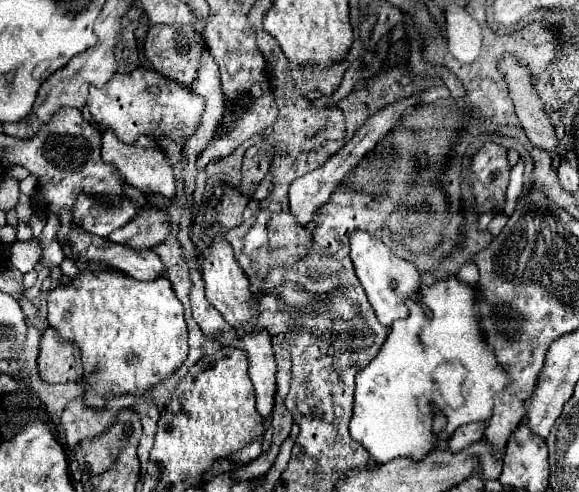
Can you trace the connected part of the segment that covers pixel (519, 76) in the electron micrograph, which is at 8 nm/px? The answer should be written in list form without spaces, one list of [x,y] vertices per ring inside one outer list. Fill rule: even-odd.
[[[510,54],[505,55],[499,62],[500,71],[503,73],[510,97],[516,107],[516,117],[520,119],[520,125],[528,133],[532,145],[538,143],[538,147],[544,149],[556,149],[558,139],[552,127],[552,121],[546,113],[546,105],[540,101],[538,93],[532,87],[532,79],[528,69],[520,67]],[[536,129],[538,131],[538,141],[536,141]]]

